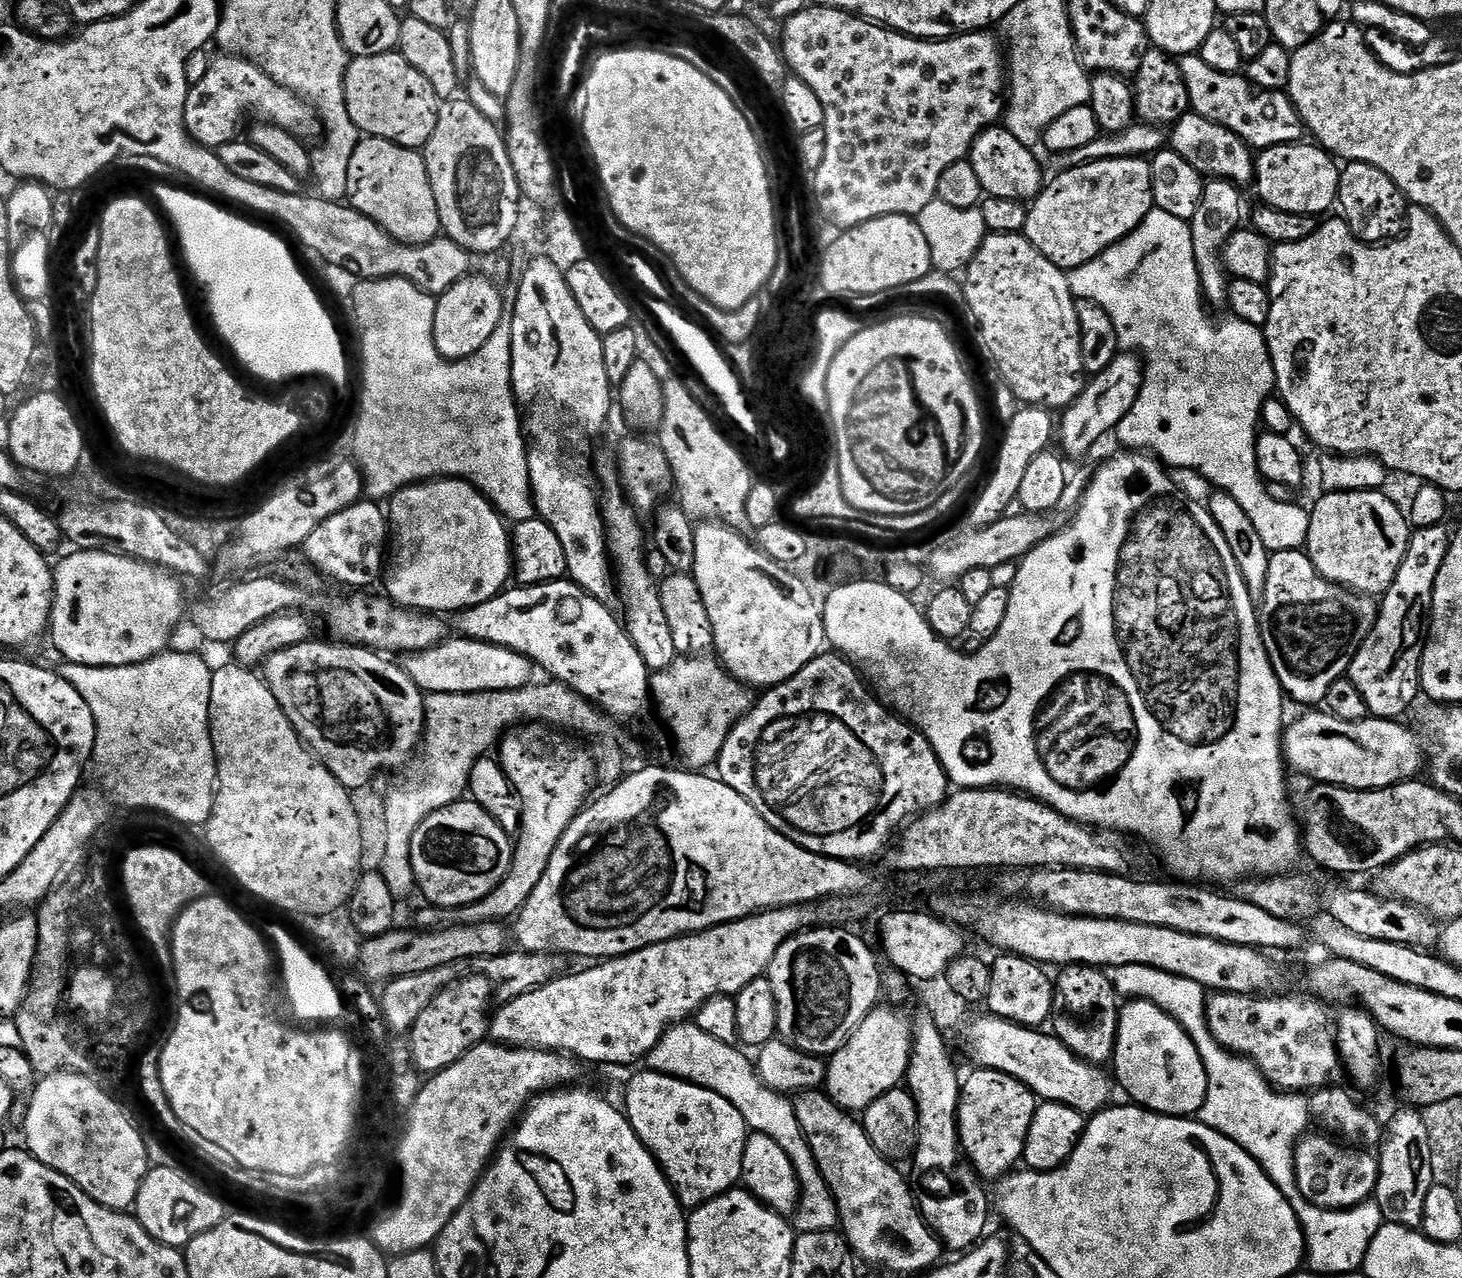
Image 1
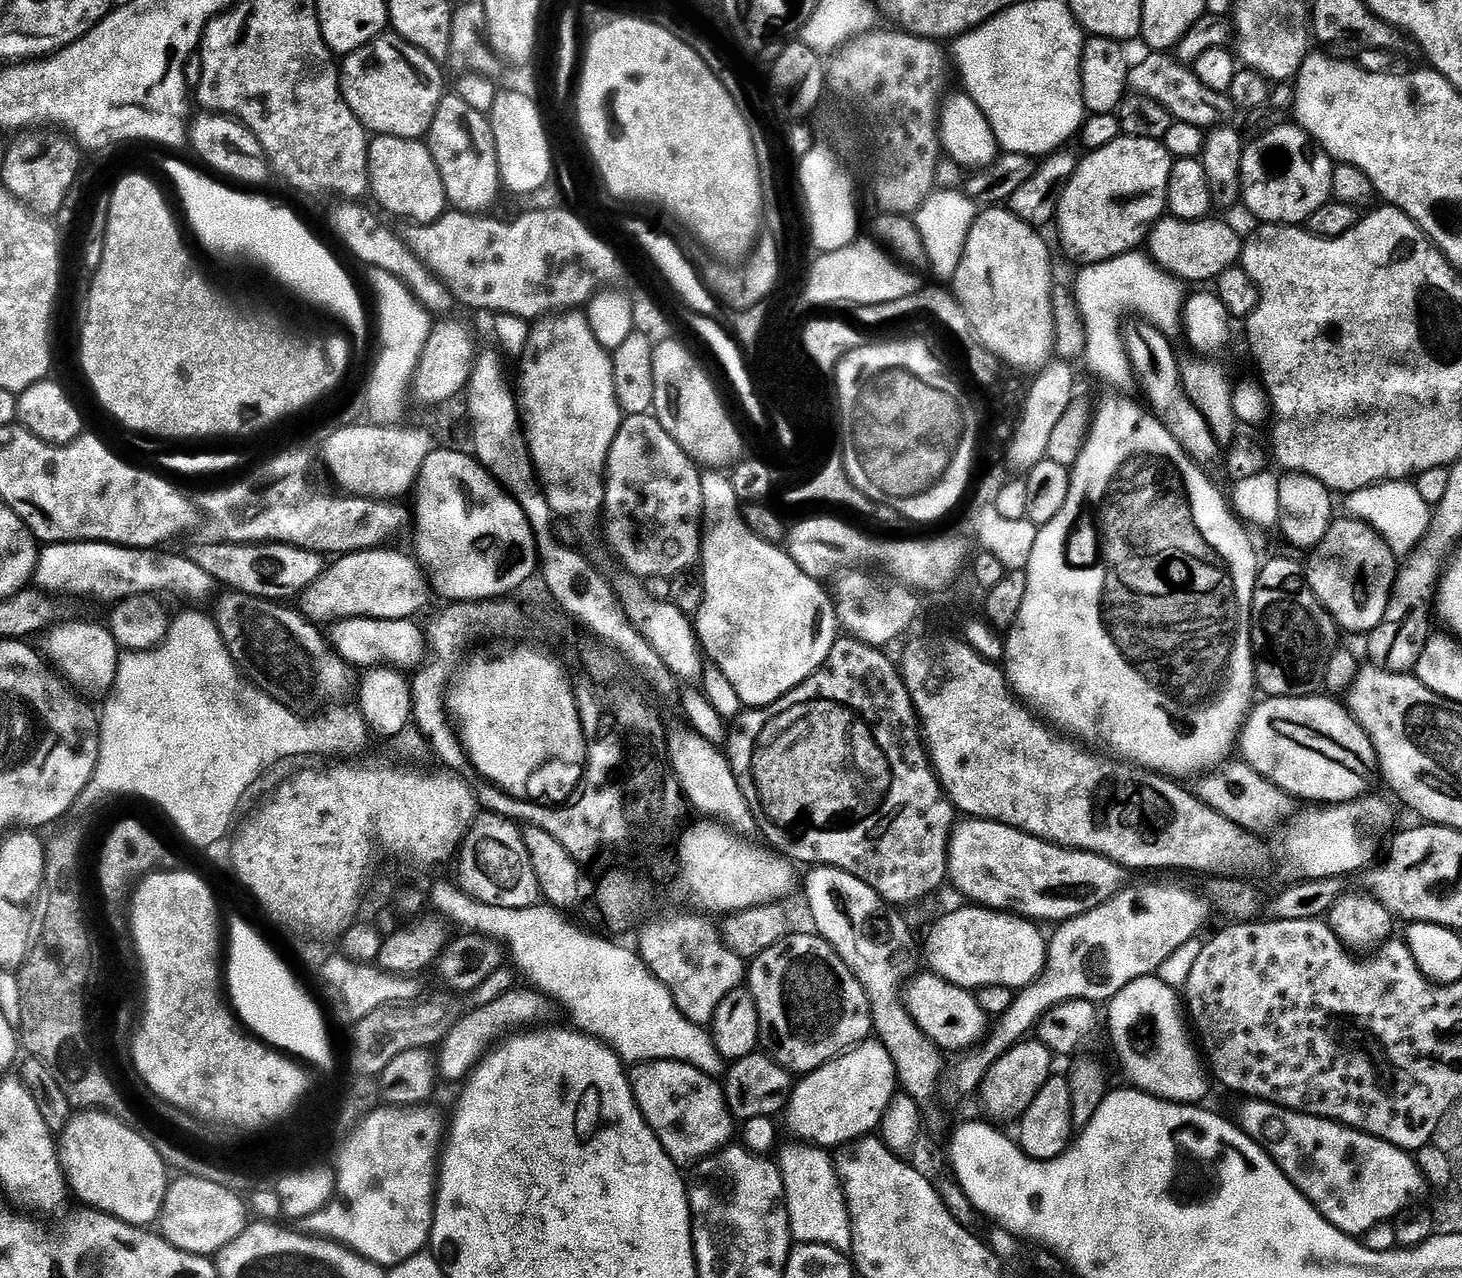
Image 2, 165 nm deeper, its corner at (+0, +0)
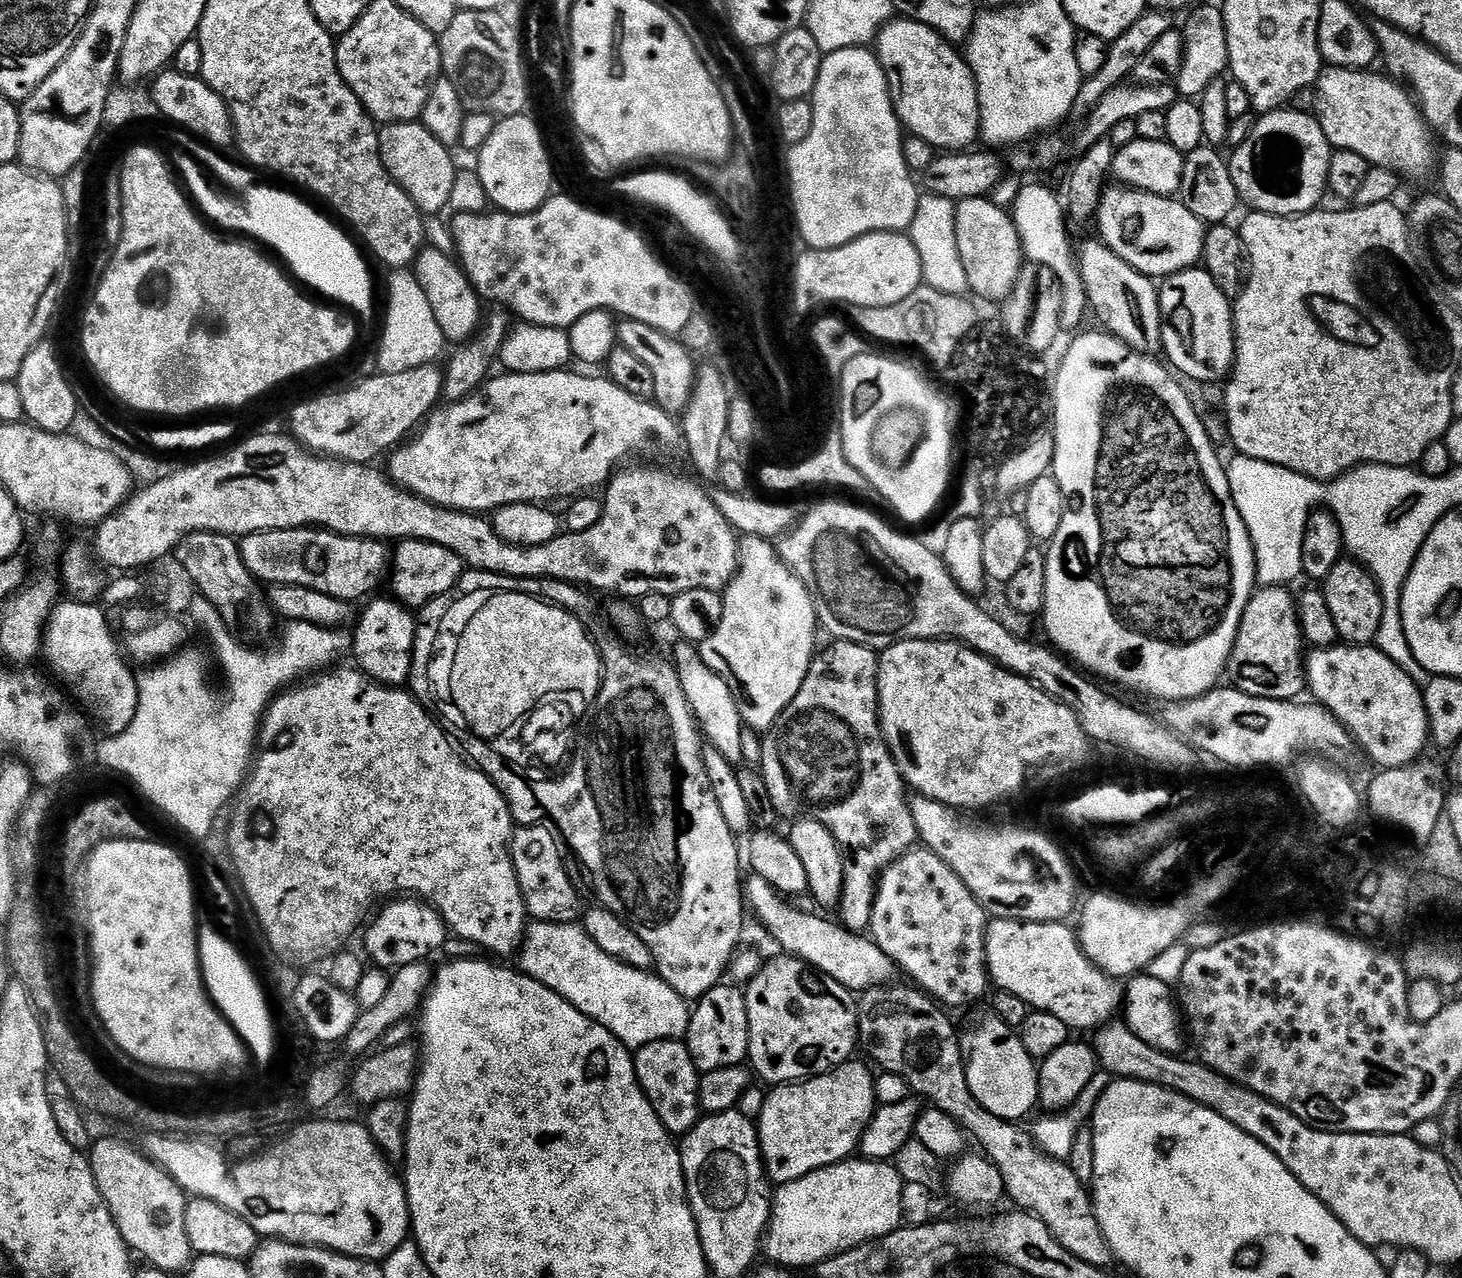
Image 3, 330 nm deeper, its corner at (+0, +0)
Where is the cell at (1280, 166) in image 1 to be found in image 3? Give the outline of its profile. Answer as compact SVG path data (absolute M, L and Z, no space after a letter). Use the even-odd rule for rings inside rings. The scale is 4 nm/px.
M1292 110L1263 113L1257 119L1260 121L1253 126L1252 133L1237 146L1236 153L1230 156L1234 186L1238 190L1241 201L1245 205L1248 203L1249 209L1265 212L1271 216L1303 216L1304 213L1321 207L1320 199L1326 196L1330 158L1334 151L1319 120L1311 111L1288 111Z

